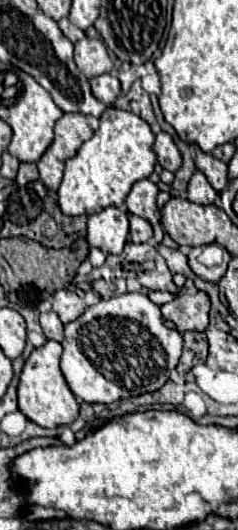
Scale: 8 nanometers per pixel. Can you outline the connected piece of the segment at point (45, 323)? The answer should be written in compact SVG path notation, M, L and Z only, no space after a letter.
M55 311L49 313L41 313L41 327L47 339L55 339L55 341L63 341L63 323L59 319L59 315L55 315Z

